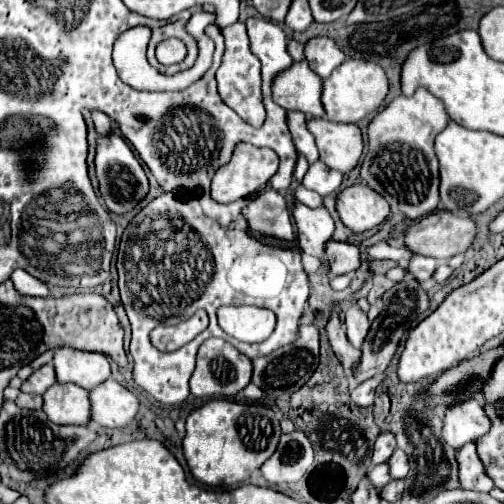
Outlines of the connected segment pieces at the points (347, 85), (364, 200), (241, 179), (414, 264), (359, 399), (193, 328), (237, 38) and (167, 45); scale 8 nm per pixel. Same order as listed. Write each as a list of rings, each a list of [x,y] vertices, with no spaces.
[[[348,59],[344,65],[336,67],[334,73],[324,81],[322,103],[326,109],[328,121],[344,121],[358,123],[360,119],[376,113],[388,95],[388,77],[380,65],[372,61],[356,61]]]
[[[366,183],[344,189],[338,195],[336,209],[342,223],[356,233],[380,225],[390,215],[388,201],[384,201],[384,197],[380,197],[380,193],[370,189]]]
[[[238,143],[236,149],[232,151],[232,159],[222,165],[220,169],[216,169],[214,177],[212,177],[212,197],[220,203],[230,203],[230,201],[238,201],[244,197],[250,197],[254,193],[258,193],[260,189],[264,189],[270,181],[270,177],[276,173],[278,169],[278,157],[272,149],[260,149],[248,143]]]
[[[414,255],[410,261],[408,261],[408,267],[406,267],[418,281],[426,281],[434,275],[436,271],[436,259],[432,257],[422,257],[422,255]]]
[[[376,377],[356,385],[352,389],[352,401],[358,403],[360,407],[370,407],[374,403],[374,391],[376,391],[378,385],[380,385],[380,379],[376,379]]]
[[[198,309],[192,319],[182,321],[180,325],[156,327],[150,333],[150,341],[160,351],[176,351],[182,345],[186,345],[188,341],[192,341],[206,327],[208,327],[208,313],[204,313],[204,309]]]
[[[238,21],[236,25],[228,25],[228,27],[222,29],[222,33],[224,33],[225,51],[222,63],[216,71],[218,93],[228,107],[232,107],[242,119],[258,128],[266,118],[266,111],[262,103],[261,63],[250,51],[250,41],[248,35],[246,35],[244,23]]]
[[[166,39],[156,47],[156,57],[162,65],[172,65],[180,63],[186,55],[186,47],[180,39]]]

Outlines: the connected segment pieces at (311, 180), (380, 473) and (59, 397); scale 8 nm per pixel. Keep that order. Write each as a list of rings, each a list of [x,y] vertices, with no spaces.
[[[316,161],[314,165],[310,165],[310,169],[308,169],[302,185],[306,189],[312,189],[312,191],[320,193],[322,197],[326,197],[326,195],[330,195],[330,193],[334,193],[334,191],[340,189],[342,179],[344,177],[340,175],[340,171],[328,169],[328,165],[324,165],[322,161]]]
[[[380,463],[380,465],[376,465],[370,473],[368,473],[368,477],[370,477],[370,481],[374,483],[374,487],[376,489],[382,489],[392,477],[390,477],[390,469],[388,469],[388,465],[386,463]]]
[[[56,383],[48,389],[48,393],[44,393],[44,413],[56,425],[88,425],[88,391],[74,383]]]

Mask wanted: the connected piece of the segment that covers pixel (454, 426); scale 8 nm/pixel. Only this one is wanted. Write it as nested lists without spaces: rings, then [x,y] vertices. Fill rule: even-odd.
[[[470,397],[468,401],[460,401],[460,405],[450,405],[446,409],[442,435],[444,441],[454,449],[476,441],[476,437],[482,437],[488,429],[490,421],[478,397]]]

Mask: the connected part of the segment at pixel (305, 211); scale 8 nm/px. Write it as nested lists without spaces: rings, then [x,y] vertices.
[[[294,203],[294,221],[298,231],[298,245],[304,253],[318,257],[322,263],[326,263],[326,241],[334,233],[334,219],[326,211],[326,207],[310,209],[302,203]]]

